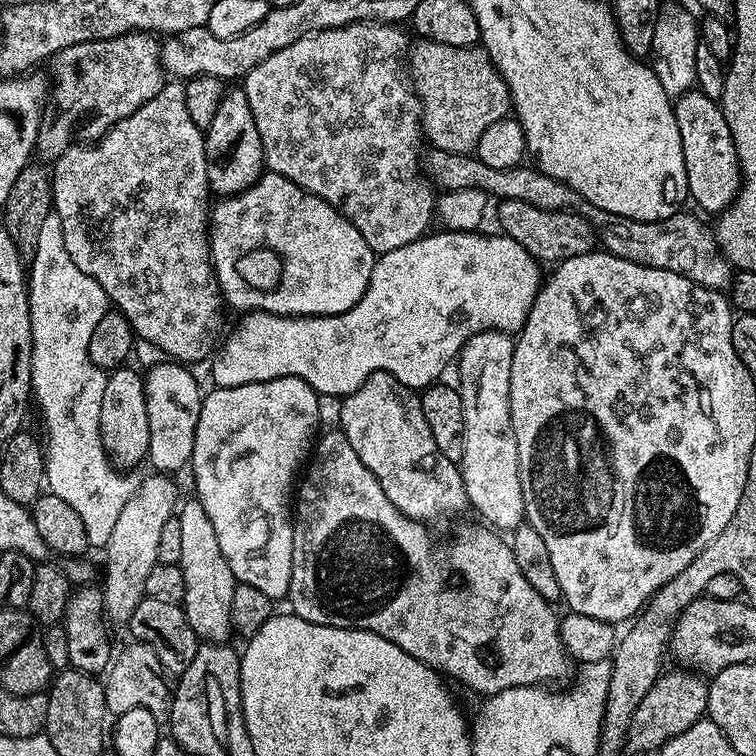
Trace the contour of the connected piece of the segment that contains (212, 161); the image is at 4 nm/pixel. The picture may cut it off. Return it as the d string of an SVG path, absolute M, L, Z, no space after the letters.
M232 86L225 91L218 114L214 114L214 122L210 122L204 132L204 145L208 187L217 197L237 196L264 175L266 165L262 138L258 138L258 126L254 126L243 87Z

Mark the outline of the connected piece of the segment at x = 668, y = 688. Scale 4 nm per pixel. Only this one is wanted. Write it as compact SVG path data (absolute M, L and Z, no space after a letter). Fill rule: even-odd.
M665 671L661 674L654 682L654 686L650 686L646 698L642 698L638 710L634 710L626 745L629 753L631 751L655 753L666 742L670 742L670 738L678 738L678 734L690 730L694 722L705 719L708 711L709 681L699 671L679 671Z

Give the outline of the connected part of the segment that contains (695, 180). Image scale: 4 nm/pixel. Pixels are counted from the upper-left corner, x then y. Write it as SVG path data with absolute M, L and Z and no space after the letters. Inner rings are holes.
M698 90L683 92L675 97L674 107L678 134L682 134L682 158L691 203L696 203L701 213L719 214L736 199L742 179L736 143L730 134L730 126L726 126L724 110L717 101L706 98L706 94Z

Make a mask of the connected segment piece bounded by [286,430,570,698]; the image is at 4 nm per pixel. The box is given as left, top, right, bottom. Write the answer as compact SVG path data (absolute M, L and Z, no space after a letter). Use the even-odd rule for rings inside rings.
M339 430L325 432L328 433L325 436L323 433L315 441L310 463L299 481L298 491L294 496L294 523L292 526L294 530L294 558L290 570L290 590L286 597L287 603L292 603L291 611L306 622L334 626L335 628L361 628L367 632L378 634L382 638L394 642L394 646L406 650L406 654L418 658L423 664L436 660L439 671L445 677L451 678L453 676L454 679L461 680L466 687L481 692L481 697L484 698L498 694L502 690L510 690L514 686L530 686L531 684L548 686L553 683L551 680L562 679L568 672L570 657L560 637L558 612L552 609L555 607L550 601L542 598L542 594L538 594L538 590L534 590L534 586L530 586L530 582L526 582L526 578L522 575L522 569L519 568L518 561L514 558L511 543L505 537L503 540L500 537L503 535L499 531L488 526L479 526L480 528L472 528L469 532L462 533L449 548L440 548L436 552L431 538L428 537L427 530L424 529L427 527L421 521L412 520L406 514L402 514L396 509L394 502L390 502L390 498L386 498L382 486L378 486L378 478L374 478L374 474L370 474L370 470L366 470L366 466L362 466L358 454L354 454L354 446L350 446L350 442L346 442L346 434ZM452 572L458 572L465 576L469 586L472 587L472 593L465 598L461 608L460 592L458 589L452 588L448 582Z

